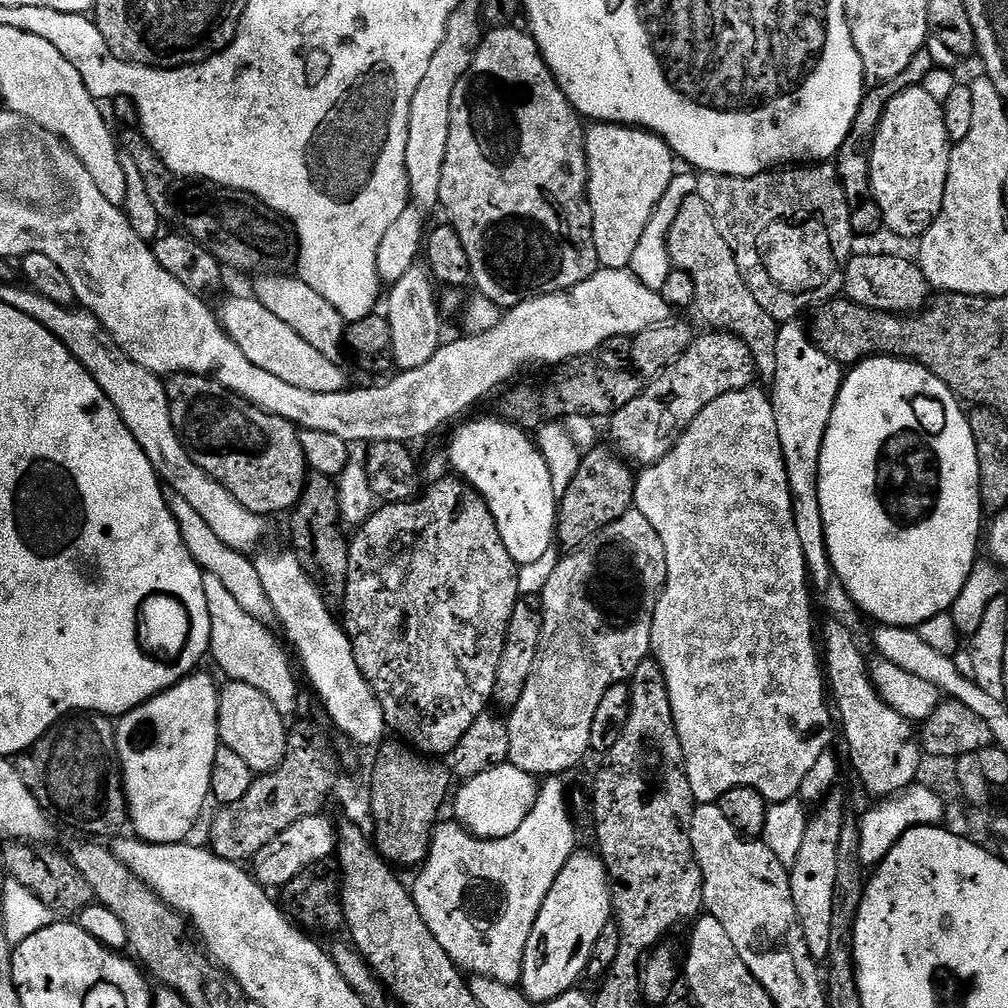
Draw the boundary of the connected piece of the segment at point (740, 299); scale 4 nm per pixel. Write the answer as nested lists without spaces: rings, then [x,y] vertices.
[[[691,196],[682,202],[682,210],[678,210],[678,218],[674,218],[674,224],[670,226],[668,249],[673,269],[685,271],[693,279],[696,300],[694,312],[708,323],[709,329],[737,336],[750,350],[757,373],[764,378],[772,377],[778,370],[776,347],[780,324],[770,314],[766,314],[766,310],[758,306],[754,294],[750,294],[738,262],[734,262],[734,250],[726,246],[726,238],[722,238],[714,223],[710,206],[706,206],[700,196]]]

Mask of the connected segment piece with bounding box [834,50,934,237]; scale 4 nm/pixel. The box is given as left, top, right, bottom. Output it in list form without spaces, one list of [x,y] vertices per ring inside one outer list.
[[[925,50],[914,54],[914,58],[910,58],[910,64],[902,70],[902,74],[898,74],[898,78],[890,78],[890,82],[869,87],[865,91],[862,102],[858,106],[858,114],[854,118],[854,126],[850,130],[846,142],[842,142],[840,151],[834,157],[836,172],[840,176],[840,185],[844,188],[850,210],[850,226],[857,237],[872,236],[876,231],[884,228],[880,207],[871,194],[868,154],[872,146],[872,137],[876,134],[876,128],[880,125],[880,119],[888,103],[898,94],[902,94],[902,90],[923,85],[926,74],[931,72],[934,67],[930,52]]]

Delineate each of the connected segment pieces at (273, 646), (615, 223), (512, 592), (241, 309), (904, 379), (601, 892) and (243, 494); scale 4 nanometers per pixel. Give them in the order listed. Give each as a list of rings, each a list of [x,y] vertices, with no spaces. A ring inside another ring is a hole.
[[[205,575],[204,589],[206,590],[206,606],[210,610],[210,630],[212,631],[213,647],[222,646],[224,648],[236,648],[241,653],[241,662],[234,666],[234,670],[226,674],[228,680],[246,682],[254,686],[254,690],[262,690],[274,706],[278,706],[278,714],[285,718],[292,718],[296,712],[296,707],[300,704],[300,688],[296,685],[296,680],[292,677],[292,664],[288,661],[289,651],[280,645],[281,637],[268,629],[269,625],[265,621],[254,618],[238,606],[238,602],[231,596],[230,590],[218,582],[218,578]],[[276,656],[278,662],[260,662],[258,658],[272,658]]]
[[[599,122],[591,127],[584,134],[584,149],[588,159],[594,250],[598,250],[600,268],[627,269],[642,238],[642,230],[646,230],[646,222],[654,214],[654,206],[662,202],[666,186],[670,186],[678,171],[678,160],[667,142],[643,128]]]
[[[451,479],[440,480],[429,488],[427,485],[422,495],[415,500],[377,507],[368,517],[368,521],[355,529],[356,537],[353,535],[348,545],[350,570],[342,605],[344,631],[352,643],[358,670],[362,670],[362,674],[368,679],[368,685],[376,692],[378,702],[384,711],[385,725],[391,731],[393,728],[400,735],[397,737],[407,741],[417,752],[423,752],[433,758],[447,757],[448,753],[454,750],[454,746],[462,742],[462,734],[466,734],[466,730],[470,730],[470,726],[474,726],[476,719],[489,707],[492,691],[496,685],[498,662],[502,658],[506,642],[510,614],[514,614],[514,606],[521,597],[518,565],[514,562],[514,558],[510,558],[510,550],[506,550],[498,534],[498,526],[494,522],[494,514],[490,514],[490,506],[486,506],[483,498],[465,480]]]
[[[236,296],[218,308],[218,319],[224,332],[258,366],[258,370],[266,370],[274,374],[274,378],[282,378],[282,382],[290,382],[290,386],[299,386],[301,390],[314,390],[318,394],[334,394],[343,392],[346,387],[344,372],[337,361],[326,358],[310,346],[310,342],[298,338],[286,322],[281,322],[254,298],[248,300],[244,296]]]
[[[871,356],[862,360],[845,375],[844,385],[830,414],[830,426],[822,442],[820,455],[820,477],[818,478],[818,498],[822,506],[824,533],[828,543],[828,557],[832,560],[835,579],[844,583],[848,596],[868,616],[876,619],[877,625],[889,624],[895,628],[919,629],[922,622],[938,614],[949,611],[952,603],[962,592],[966,580],[970,578],[977,564],[976,547],[982,544],[982,524],[980,528],[980,471],[978,470],[978,450],[974,446],[974,434],[970,434],[970,422],[961,401],[930,370],[911,360],[896,360],[892,356]]]
[[[595,851],[573,852],[566,866],[562,866],[558,878],[554,878],[554,886],[550,886],[550,894],[546,894],[542,910],[538,910],[534,930],[530,930],[530,942],[526,942],[519,983],[526,998],[538,1006],[546,1006],[554,998],[573,991],[577,987],[576,979],[583,977],[587,973],[588,965],[592,963],[594,942],[598,942],[602,930],[606,930],[612,919],[612,882],[608,878],[608,868]]]
[[[178,372],[167,377],[166,387],[172,424],[186,441],[193,462],[255,516],[291,513],[310,475],[296,425],[227,392],[210,376]]]

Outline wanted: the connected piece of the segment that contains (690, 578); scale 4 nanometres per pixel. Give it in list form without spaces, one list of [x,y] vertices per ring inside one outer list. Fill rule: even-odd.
[[[743,388],[714,398],[714,402],[710,402],[710,406],[706,406],[702,414],[694,418],[694,422],[690,422],[670,454],[666,454],[666,458],[658,463],[645,467],[636,478],[635,511],[641,512],[646,522],[650,522],[654,530],[658,530],[658,538],[662,538],[662,546],[666,550],[668,571],[664,590],[652,615],[651,655],[666,678],[672,717],[676,723],[678,738],[682,742],[686,774],[690,778],[690,790],[697,805],[717,803],[722,794],[735,788],[753,788],[763,794],[769,805],[782,804],[784,800],[799,793],[806,774],[810,774],[810,769],[814,762],[818,762],[820,755],[829,751],[831,744],[828,743],[832,740],[834,712],[826,695],[826,676],[822,671],[822,656],[818,651],[818,632],[817,629],[816,632],[812,629],[813,597],[810,595],[808,567],[802,554],[802,542],[798,538],[798,529],[794,526],[792,491],[786,474],[782,442],[778,438],[778,422],[774,422],[769,393],[759,392],[758,388]]]

